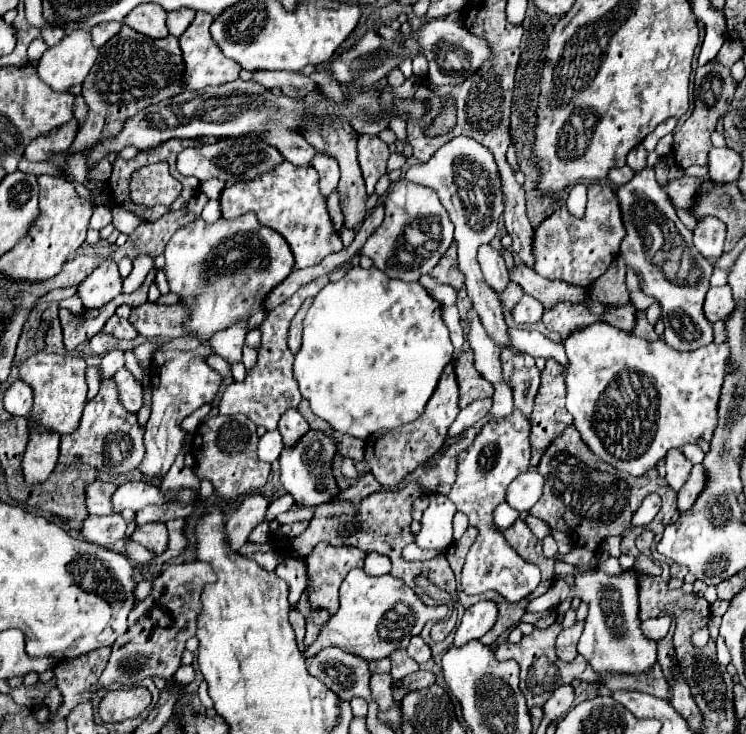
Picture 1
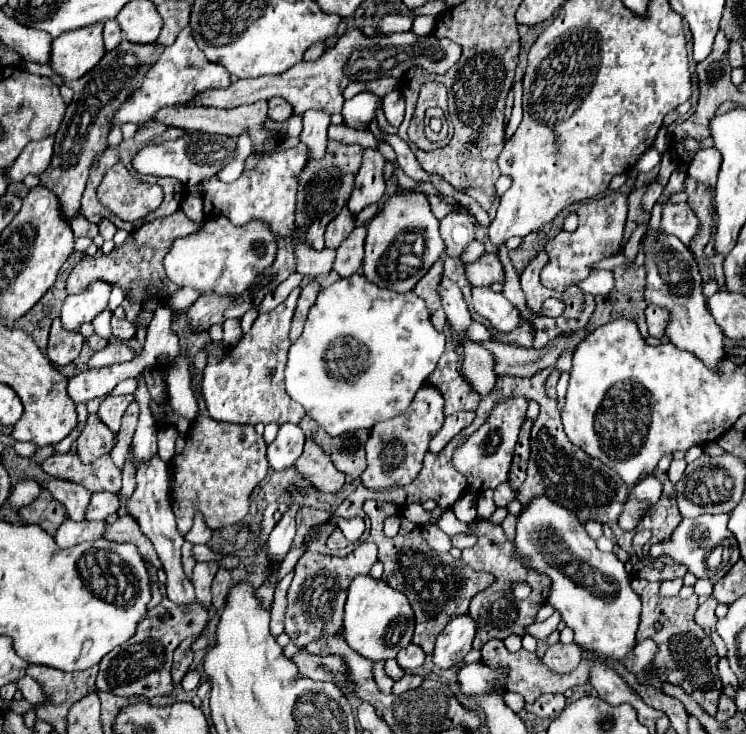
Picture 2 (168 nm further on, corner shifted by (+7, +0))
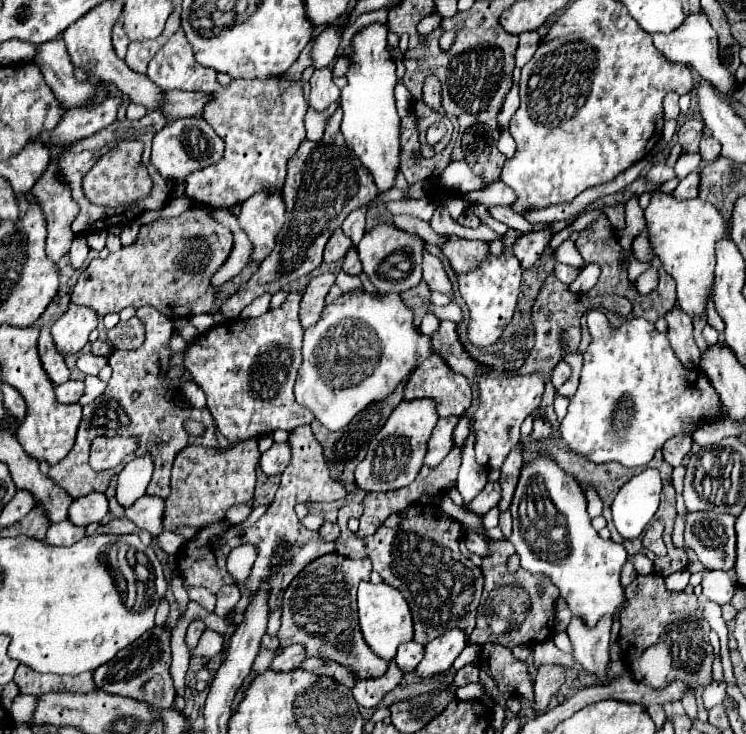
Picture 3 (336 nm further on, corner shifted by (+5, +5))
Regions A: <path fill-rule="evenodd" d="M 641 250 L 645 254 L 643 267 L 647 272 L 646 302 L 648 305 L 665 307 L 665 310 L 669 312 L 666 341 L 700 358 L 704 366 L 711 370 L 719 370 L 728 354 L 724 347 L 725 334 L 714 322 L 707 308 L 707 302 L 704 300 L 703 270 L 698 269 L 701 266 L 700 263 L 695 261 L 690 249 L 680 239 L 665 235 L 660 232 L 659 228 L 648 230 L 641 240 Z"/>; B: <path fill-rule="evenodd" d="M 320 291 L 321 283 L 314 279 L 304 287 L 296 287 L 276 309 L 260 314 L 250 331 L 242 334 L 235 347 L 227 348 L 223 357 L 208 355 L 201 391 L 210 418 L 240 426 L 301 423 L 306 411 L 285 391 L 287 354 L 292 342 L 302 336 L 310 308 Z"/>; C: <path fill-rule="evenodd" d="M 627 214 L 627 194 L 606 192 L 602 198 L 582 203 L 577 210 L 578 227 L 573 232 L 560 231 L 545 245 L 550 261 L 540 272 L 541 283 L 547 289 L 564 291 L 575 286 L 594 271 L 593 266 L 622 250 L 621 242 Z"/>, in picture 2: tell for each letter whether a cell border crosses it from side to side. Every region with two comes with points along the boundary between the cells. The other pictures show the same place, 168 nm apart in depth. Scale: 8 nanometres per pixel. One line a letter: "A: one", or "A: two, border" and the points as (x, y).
A: one
B: two, border (301, 288), (288, 332), (291, 342)
C: one

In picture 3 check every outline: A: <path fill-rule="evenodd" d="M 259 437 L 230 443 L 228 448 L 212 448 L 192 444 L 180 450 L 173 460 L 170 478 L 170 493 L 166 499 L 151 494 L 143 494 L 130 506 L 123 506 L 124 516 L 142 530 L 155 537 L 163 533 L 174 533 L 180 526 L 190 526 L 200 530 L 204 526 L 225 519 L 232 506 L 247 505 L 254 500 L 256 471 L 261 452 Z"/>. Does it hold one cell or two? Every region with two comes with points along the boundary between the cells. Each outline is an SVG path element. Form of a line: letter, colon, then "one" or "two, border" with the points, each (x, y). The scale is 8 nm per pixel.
A: two, border (165, 499), (162, 527), (166, 531)

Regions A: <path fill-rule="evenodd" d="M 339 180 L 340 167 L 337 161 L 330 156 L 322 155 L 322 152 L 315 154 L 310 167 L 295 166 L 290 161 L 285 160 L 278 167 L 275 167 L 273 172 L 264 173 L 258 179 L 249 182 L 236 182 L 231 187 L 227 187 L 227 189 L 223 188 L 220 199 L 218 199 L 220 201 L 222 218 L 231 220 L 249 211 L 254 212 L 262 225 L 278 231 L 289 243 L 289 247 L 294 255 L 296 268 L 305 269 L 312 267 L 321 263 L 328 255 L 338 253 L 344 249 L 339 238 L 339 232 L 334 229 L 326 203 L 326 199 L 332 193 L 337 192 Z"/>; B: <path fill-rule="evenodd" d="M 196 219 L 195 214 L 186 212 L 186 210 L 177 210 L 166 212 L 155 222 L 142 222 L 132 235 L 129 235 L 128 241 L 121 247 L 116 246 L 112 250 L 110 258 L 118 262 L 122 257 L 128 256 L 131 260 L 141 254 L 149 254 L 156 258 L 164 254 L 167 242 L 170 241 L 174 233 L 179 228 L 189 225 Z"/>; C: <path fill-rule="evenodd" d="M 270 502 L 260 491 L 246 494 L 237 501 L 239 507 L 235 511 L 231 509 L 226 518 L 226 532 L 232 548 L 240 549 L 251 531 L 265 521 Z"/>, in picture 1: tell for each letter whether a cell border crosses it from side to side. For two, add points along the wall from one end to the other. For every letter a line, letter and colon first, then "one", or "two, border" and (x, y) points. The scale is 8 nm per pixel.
A: two, border (311, 166), (318, 175), (319, 192), (325, 199)
B: one
C: one

